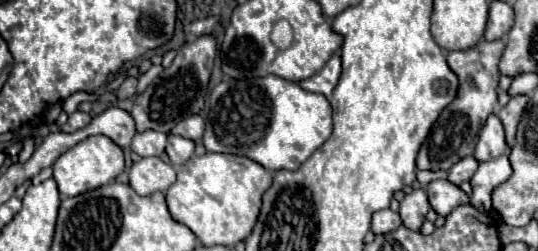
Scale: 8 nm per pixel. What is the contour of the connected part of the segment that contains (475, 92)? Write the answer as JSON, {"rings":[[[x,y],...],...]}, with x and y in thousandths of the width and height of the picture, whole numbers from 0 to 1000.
{"rings":[[[894,159],[887,183],[861,207],[835,207],[831,255],[853,311],[853,359],[846,398],[823,438],[816,478],[805,494],[794,558],[783,574],[775,614],[779,677],[835,677],[861,622],[875,622],[887,574],[890,510],[901,494],[905,462],[924,414],[924,335],[928,335],[928,231],[935,215],[935,159]]]}

